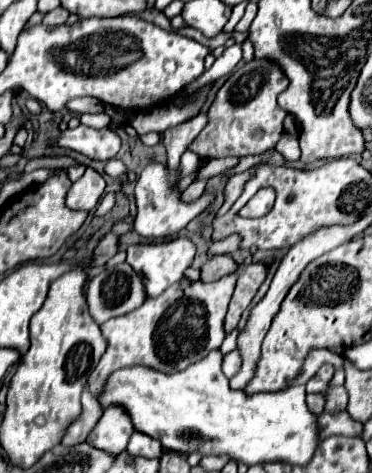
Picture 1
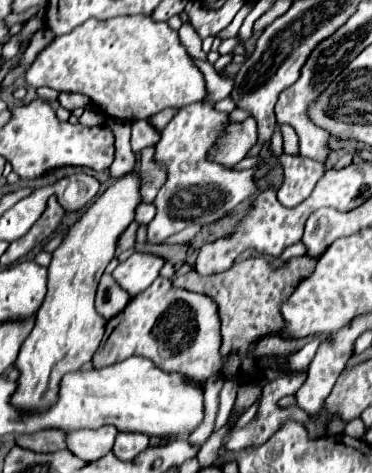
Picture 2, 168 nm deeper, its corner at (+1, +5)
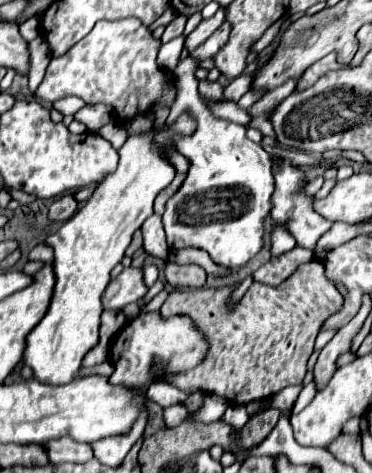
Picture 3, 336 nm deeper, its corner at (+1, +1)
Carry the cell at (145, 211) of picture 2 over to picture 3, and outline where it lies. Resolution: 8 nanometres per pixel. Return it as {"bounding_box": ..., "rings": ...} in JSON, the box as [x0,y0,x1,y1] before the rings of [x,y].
{"bounding_box":[143,214,167,260],"rings":[[[153,214],[143,226],[143,238],[145,238],[145,244],[143,244],[143,250],[149,254],[149,256],[155,256],[155,258],[163,258],[167,260],[167,244],[165,244],[165,232],[163,232],[163,224],[161,224],[161,218],[157,214]]]}

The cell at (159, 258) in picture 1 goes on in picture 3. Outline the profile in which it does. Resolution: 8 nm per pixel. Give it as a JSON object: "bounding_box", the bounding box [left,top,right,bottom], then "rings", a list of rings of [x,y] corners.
{"bounding_box":[103,268,147,310],"rings":[[[125,268],[117,278],[113,278],[103,294],[103,310],[123,310],[127,304],[137,302],[147,292],[143,284],[143,274],[137,268]]]}

